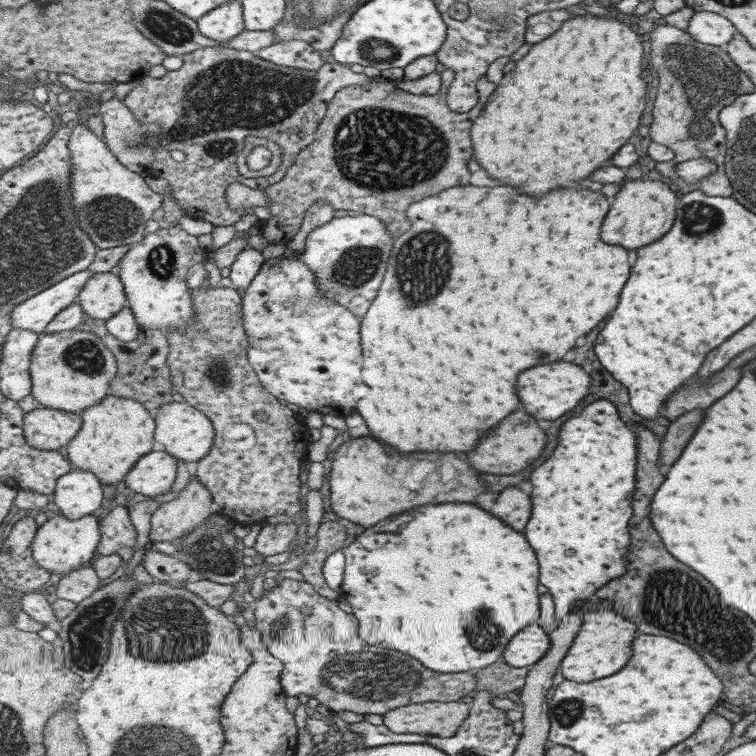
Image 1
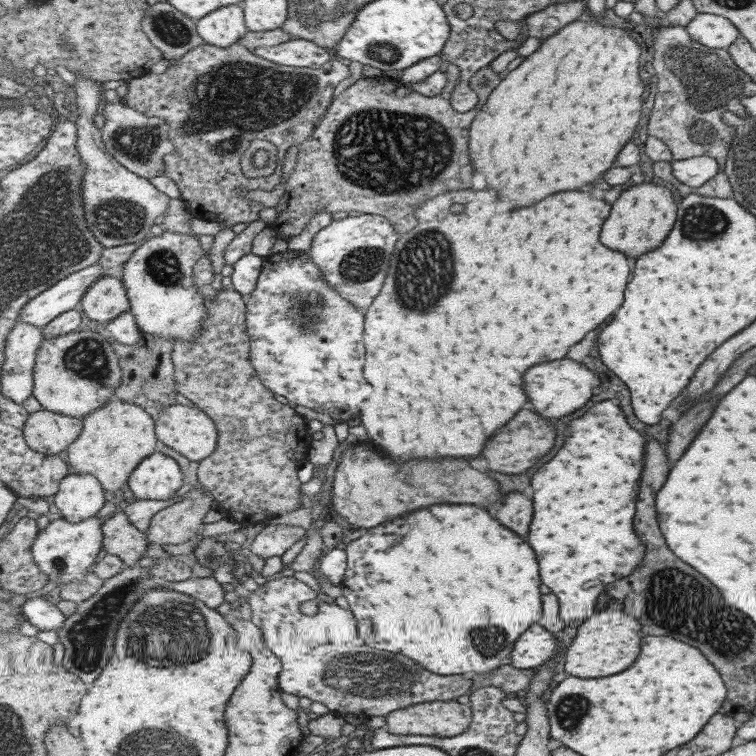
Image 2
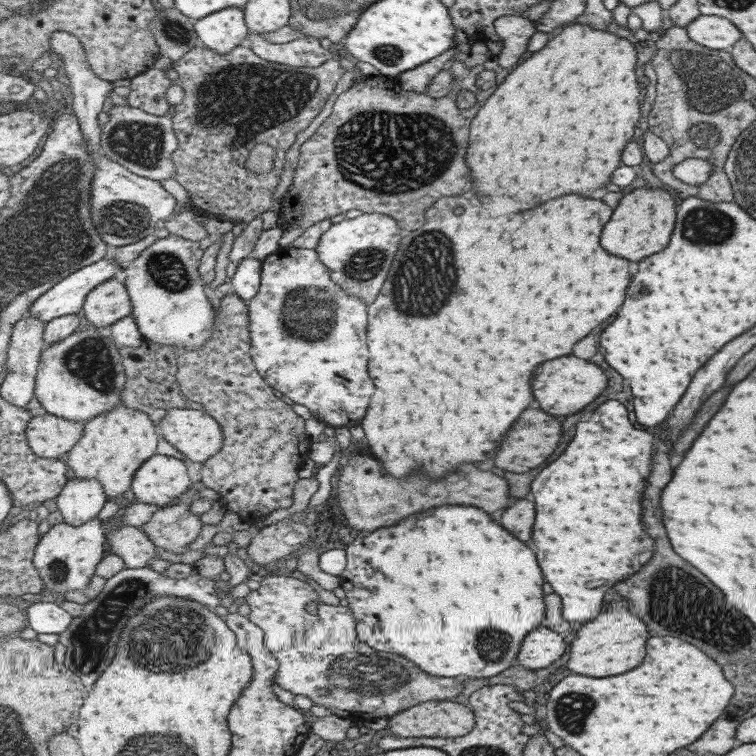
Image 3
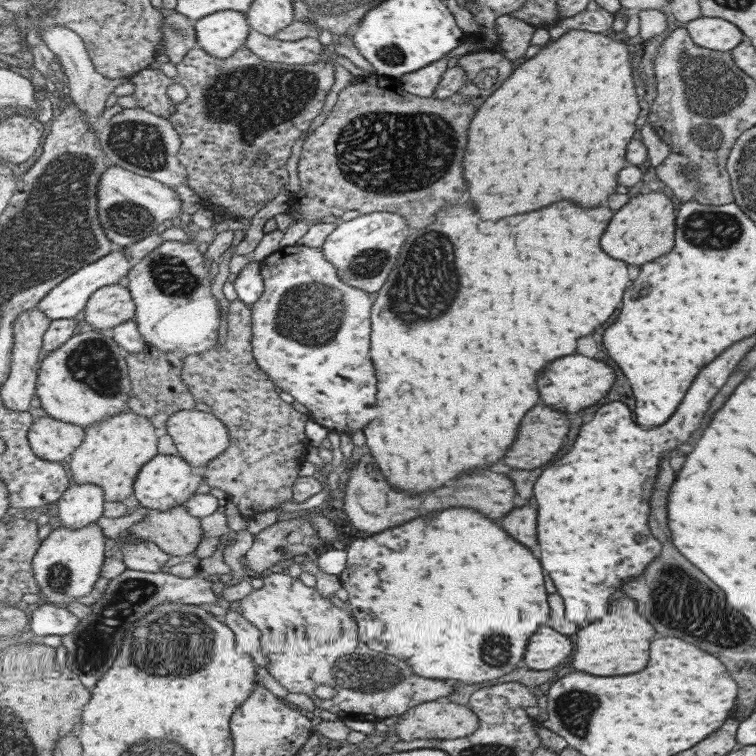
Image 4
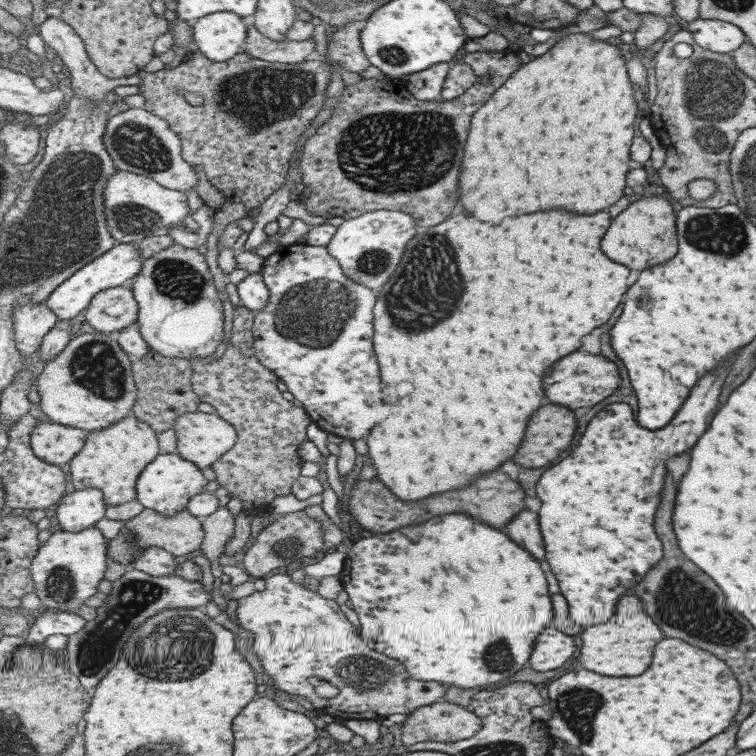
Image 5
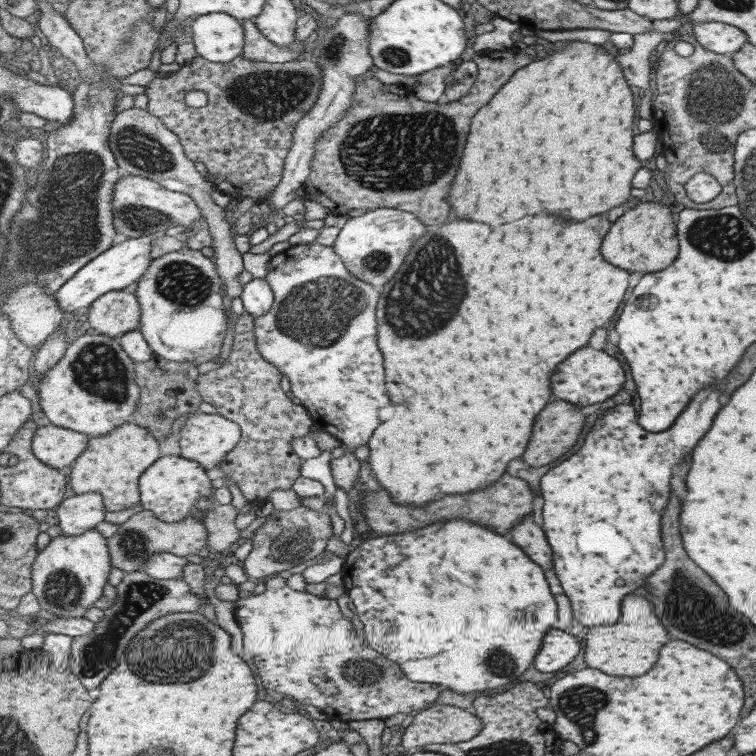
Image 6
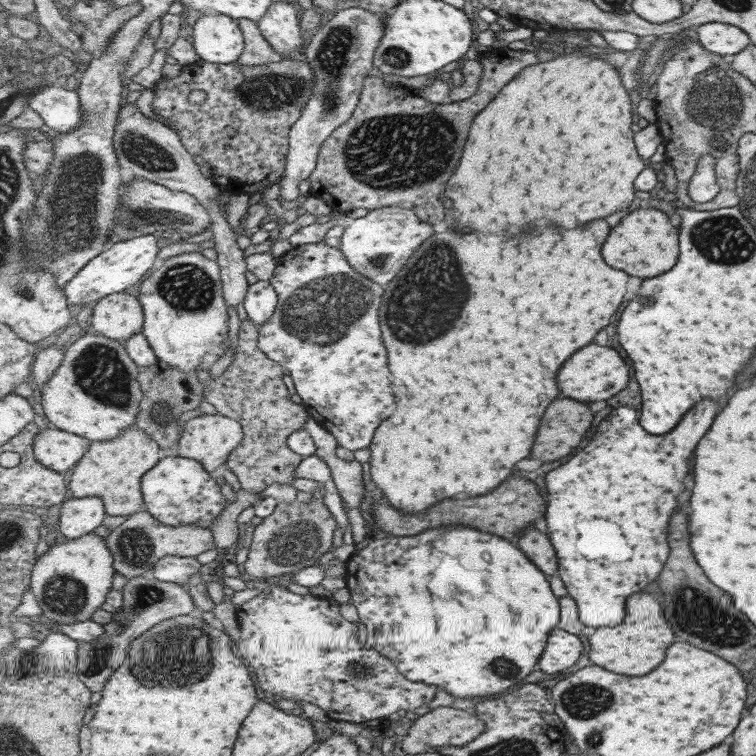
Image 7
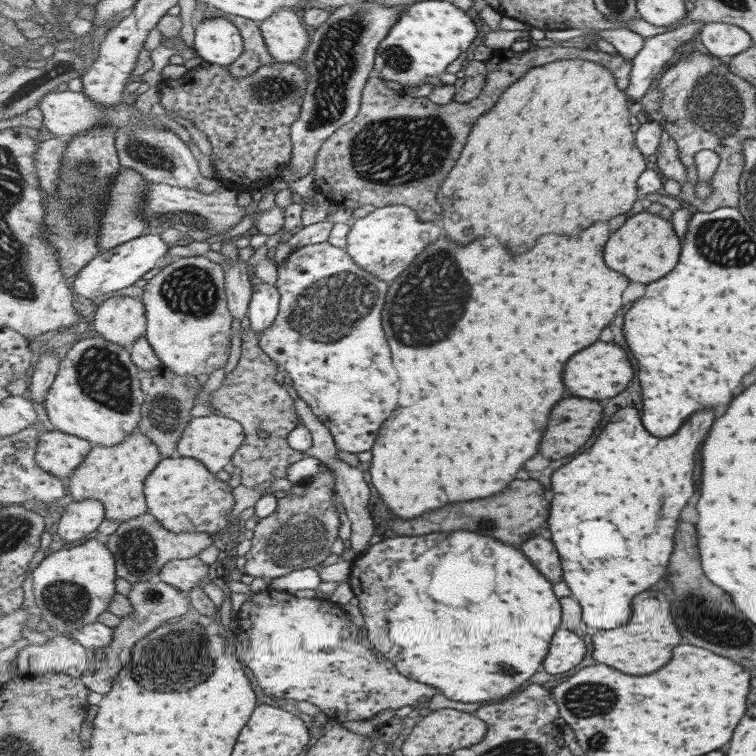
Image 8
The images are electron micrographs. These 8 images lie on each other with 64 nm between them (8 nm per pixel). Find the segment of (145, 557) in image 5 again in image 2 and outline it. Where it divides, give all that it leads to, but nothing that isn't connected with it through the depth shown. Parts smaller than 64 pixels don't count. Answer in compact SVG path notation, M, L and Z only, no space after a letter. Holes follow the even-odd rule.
M124 512L109 516L102 524L104 542L103 552L119 555L128 568L137 567L139 560L147 556L149 543L147 534L137 530Z

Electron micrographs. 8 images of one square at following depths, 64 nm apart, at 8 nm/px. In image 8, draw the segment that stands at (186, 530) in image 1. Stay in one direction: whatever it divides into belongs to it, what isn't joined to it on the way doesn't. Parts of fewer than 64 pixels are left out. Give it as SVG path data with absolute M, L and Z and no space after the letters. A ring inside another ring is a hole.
M150 512L129 522L120 523L117 530L105 540L106 545L114 552L118 578L125 578L131 584L158 579L161 568L171 560L185 560L199 556L207 546L213 544L213 534L207 532L181 532L175 534L167 530L163 523Z

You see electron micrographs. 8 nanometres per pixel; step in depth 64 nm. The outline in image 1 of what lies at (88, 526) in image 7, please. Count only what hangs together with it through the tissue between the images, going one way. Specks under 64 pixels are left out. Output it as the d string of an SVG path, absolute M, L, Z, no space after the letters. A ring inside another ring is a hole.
M73 469L58 480L54 503L69 520L97 515L105 500L103 482L92 472Z

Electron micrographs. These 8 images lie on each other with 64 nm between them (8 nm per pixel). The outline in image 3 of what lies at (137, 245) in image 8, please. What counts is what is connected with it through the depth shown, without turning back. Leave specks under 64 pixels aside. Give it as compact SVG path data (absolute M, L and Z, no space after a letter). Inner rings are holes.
M99 260L74 272L43 294L39 300L35 300L28 316L50 323L61 316L77 314L79 310L84 310L87 296L99 284L111 280L113 274L117 274L121 268L123 267L118 260Z

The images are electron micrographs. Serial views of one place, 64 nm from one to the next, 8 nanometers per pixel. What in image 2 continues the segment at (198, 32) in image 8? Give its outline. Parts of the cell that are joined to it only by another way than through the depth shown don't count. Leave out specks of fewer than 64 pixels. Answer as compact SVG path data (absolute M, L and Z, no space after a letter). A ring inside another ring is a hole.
M242 4L219 8L196 23L199 36L207 44L221 48L234 46L250 32Z

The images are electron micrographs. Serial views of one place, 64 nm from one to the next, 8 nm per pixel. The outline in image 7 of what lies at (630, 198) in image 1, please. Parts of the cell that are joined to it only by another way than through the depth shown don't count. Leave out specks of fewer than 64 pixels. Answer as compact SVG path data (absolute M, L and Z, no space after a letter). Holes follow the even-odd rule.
M643 205L631 212L607 238L607 244L603 248L605 260L613 268L625 270L631 276L637 278L657 278L665 272L669 272L680 256L680 230L673 226L672 217L667 216L663 210L657 208L645 208Z

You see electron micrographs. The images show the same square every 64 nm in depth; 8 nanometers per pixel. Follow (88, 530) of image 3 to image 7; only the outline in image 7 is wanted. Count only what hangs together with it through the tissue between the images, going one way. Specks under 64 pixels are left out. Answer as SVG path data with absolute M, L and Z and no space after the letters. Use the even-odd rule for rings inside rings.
M90 533L75 540L57 542L39 557L32 572L32 593L51 625L86 622L107 603L114 588L115 572L114 556L106 538Z

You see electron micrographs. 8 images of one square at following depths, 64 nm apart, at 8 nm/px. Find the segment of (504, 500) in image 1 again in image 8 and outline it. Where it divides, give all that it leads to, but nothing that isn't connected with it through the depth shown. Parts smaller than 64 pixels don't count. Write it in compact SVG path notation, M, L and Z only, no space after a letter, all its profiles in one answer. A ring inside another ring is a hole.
M541 536L527 540L523 544L523 552L531 556L533 564L551 580L552 583L563 582L563 566L561 566L561 556L551 540L545 540Z

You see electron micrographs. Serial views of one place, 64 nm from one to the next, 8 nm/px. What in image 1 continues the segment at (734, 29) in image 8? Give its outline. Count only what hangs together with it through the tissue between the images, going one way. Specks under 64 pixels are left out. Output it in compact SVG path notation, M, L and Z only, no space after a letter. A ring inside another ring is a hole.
M695 12L686 34L695 37L700 43L724 47L734 32L734 27L726 17L712 12Z

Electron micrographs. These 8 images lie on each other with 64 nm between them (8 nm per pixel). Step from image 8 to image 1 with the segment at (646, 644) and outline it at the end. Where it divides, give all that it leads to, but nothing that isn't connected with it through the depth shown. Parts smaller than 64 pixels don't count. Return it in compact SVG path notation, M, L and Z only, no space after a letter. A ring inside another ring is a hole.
M591 612L585 616L585 624L575 638L573 648L569 650L563 664L563 678L591 682L597 678L607 678L617 674L633 658L633 642L637 638L637 624L623 618L617 612Z

